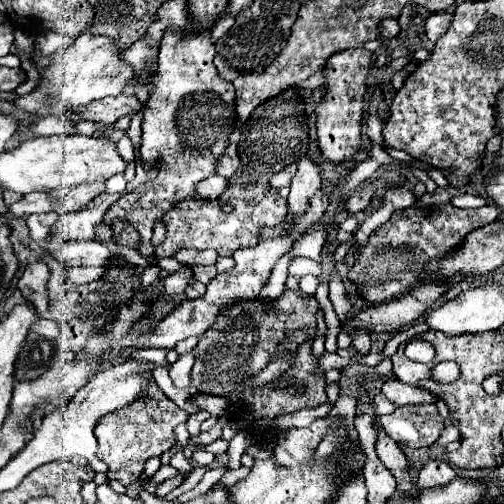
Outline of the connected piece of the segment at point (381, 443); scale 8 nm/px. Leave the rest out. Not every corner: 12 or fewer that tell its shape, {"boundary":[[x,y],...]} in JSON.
{"boundary":[[378,428],[376,452],[396,476],[406,494],[416,494],[410,484],[408,462],[400,446]]}

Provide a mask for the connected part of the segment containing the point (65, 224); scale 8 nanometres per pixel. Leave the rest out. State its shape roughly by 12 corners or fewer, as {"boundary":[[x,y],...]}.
{"boundary":[[100,194],[82,210],[64,214],[50,238],[92,240],[94,226],[120,194]]}

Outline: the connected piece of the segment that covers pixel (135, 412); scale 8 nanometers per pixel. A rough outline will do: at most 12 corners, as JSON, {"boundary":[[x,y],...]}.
{"boundary":[[156,382],[96,424],[98,458],[124,486],[176,444],[188,412]]}

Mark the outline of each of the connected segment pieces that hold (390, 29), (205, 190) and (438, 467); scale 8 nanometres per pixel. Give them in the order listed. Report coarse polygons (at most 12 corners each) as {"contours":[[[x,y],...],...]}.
{"contours":[[[396,19],[382,21],[382,36],[390,40],[400,33]],[[213,175],[199,182],[202,198],[215,200],[223,194],[227,180]],[[430,460],[418,474],[418,488],[444,486],[454,468]]]}

